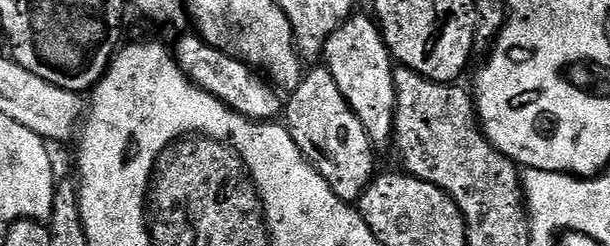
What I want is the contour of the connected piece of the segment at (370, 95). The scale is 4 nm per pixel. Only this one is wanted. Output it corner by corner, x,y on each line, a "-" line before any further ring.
351,16
331,34
326,43
324,61
373,144
380,147
386,140
389,142
394,132
398,104
398,92
394,88
396,65
378,21
373,16

